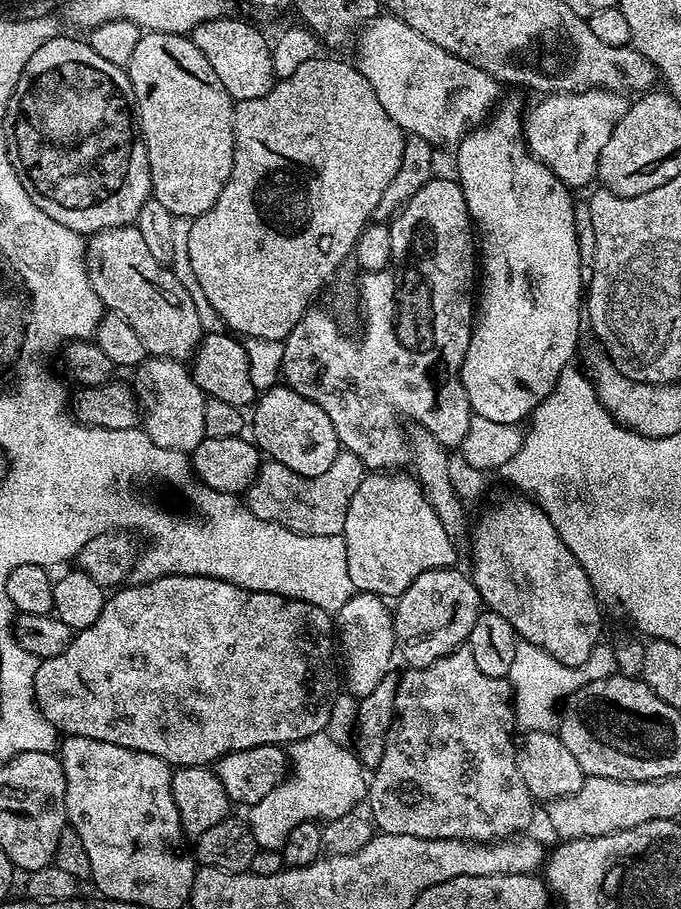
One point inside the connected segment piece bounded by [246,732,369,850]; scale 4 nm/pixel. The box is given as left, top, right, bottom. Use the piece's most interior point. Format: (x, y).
(326, 780)

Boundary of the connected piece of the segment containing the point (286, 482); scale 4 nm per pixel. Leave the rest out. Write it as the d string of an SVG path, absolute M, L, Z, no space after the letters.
M343 450L330 462L330 470L317 476L303 476L276 460L265 459L246 493L246 507L258 518L281 524L291 532L307 536L338 536L346 526L350 498L354 498L354 490L358 490L365 475L366 469L358 454Z

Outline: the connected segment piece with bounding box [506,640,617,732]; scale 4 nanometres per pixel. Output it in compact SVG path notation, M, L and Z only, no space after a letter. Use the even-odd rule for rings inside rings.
M520 640L514 650L514 662L510 662L507 681L512 686L517 729L524 732L556 732L560 723L561 704L573 692L595 680L617 675L615 647L601 642L580 668L571 668L558 662L546 650L530 642Z

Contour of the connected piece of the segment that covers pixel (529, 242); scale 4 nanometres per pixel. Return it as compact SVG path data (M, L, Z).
M514 101L501 103L489 115L483 126L476 126L468 135L455 145L456 173L462 194L466 198L468 216L472 219L475 235L478 237L478 311L474 316L470 346L462 362L460 381L466 390L466 400L473 413L493 422L519 425L520 420L527 421L532 411L554 390L564 368L573 363L572 355L576 352L576 343L580 340L580 320L582 324L582 285L580 283L580 247L576 237L576 204L568 185L553 174L541 160L535 160L524 143L524 120L520 108Z

